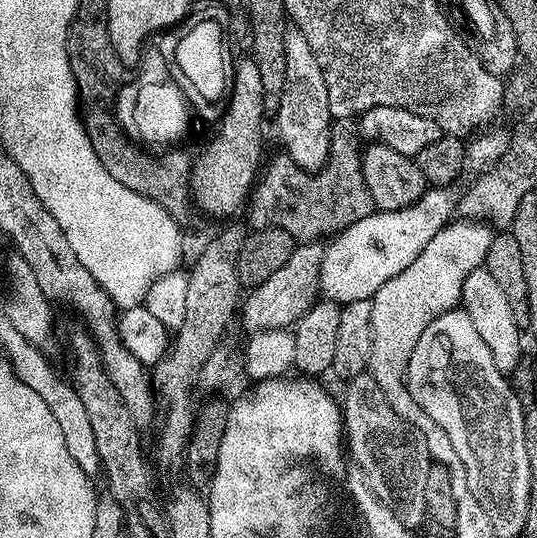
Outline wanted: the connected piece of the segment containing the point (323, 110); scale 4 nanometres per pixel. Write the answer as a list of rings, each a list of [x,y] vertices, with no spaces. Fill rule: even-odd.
[[[289,26],[284,33],[284,49],[286,55],[286,77],[284,88],[278,100],[280,108],[276,111],[276,123],[280,126],[280,139],[284,142],[283,150],[307,171],[321,171],[326,165],[330,153],[332,128],[334,120],[330,113],[330,97],[326,97],[326,77],[322,77],[322,65],[318,65],[318,57],[314,57],[314,49],[310,49],[310,41],[302,37],[297,27]]]

